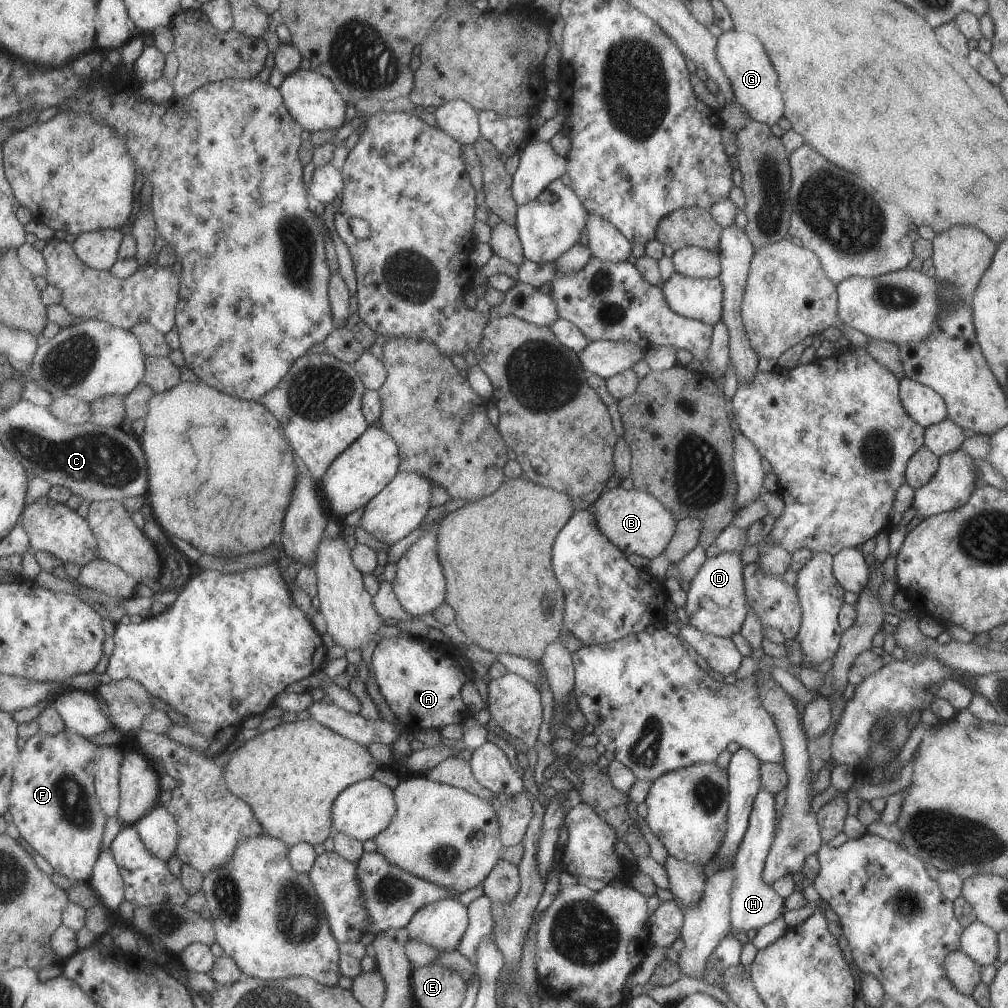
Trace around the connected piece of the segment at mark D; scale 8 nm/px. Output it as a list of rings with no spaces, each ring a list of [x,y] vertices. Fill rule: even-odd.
[[[723,551],[718,555],[706,557],[699,566],[695,576],[690,580],[686,592],[684,610],[687,614],[688,623],[699,632],[718,637],[730,637],[740,632],[745,616],[749,608],[746,606],[746,594],[742,577],[744,562],[741,560],[739,551]],[[701,597],[709,598],[715,604],[715,610],[705,610],[699,606]]]

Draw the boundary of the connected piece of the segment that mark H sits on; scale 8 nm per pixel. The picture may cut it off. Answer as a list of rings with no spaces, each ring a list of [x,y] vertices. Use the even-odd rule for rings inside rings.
[[[761,788],[754,796],[748,825],[732,862],[734,866],[734,883],[730,892],[730,928],[737,933],[745,933],[751,928],[761,928],[783,912],[784,899],[761,879],[764,860],[776,833],[776,812],[774,794]]]

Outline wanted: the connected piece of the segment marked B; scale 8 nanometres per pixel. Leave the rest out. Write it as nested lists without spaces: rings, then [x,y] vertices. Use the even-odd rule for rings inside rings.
[[[620,485],[603,490],[587,510],[593,515],[601,534],[623,554],[628,555],[633,552],[650,560],[664,551],[676,525],[672,514],[658,499],[643,489],[626,490]]]

